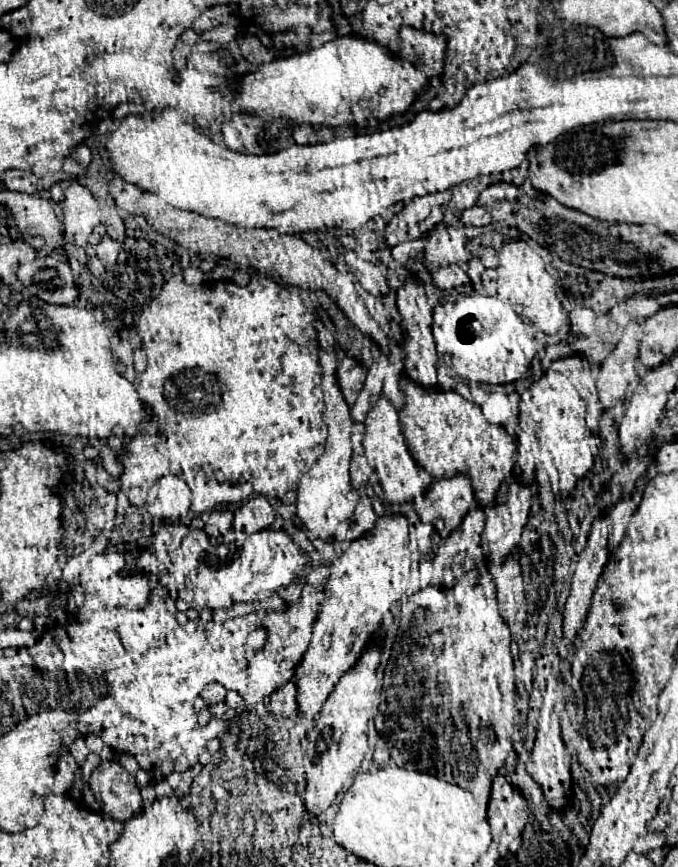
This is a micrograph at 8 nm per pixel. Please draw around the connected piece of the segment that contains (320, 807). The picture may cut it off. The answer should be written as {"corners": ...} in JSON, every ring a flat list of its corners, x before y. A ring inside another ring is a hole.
{"corners":[[366,651,362,659,356,663,354,671,348,671,340,677,338,685,326,699,320,713,314,717,308,729,308,749,304,753,302,763,302,779,304,779,304,805,310,815,316,815,328,809,336,795,344,789,346,781,352,779,364,759,368,749,366,743,366,727,372,717,372,701,374,691,378,687,378,679,374,675,380,661,378,651]]}

